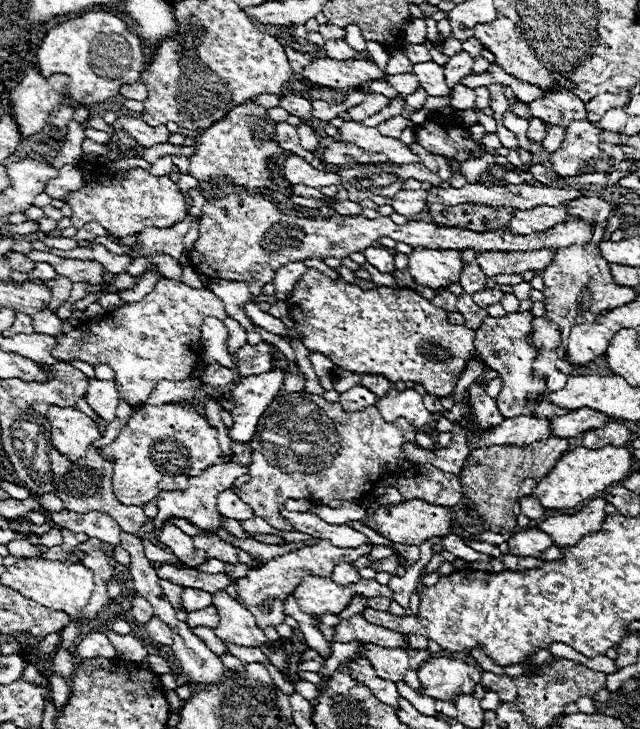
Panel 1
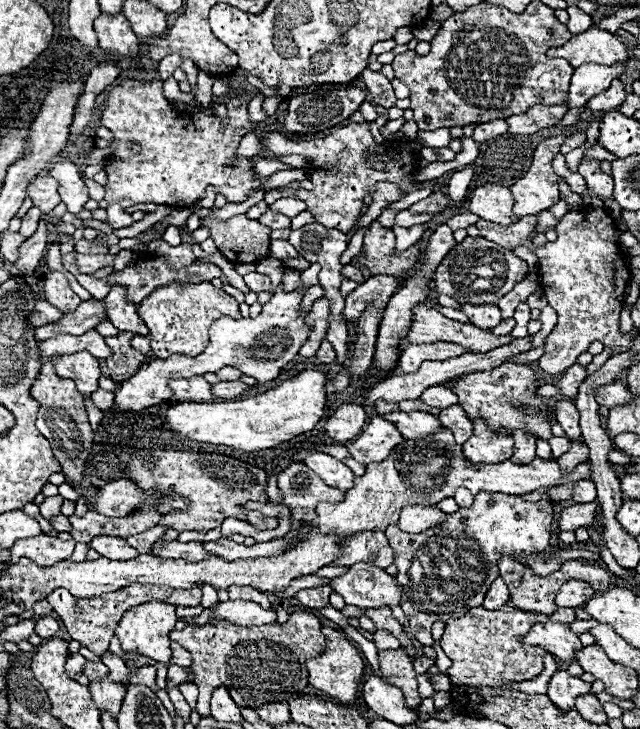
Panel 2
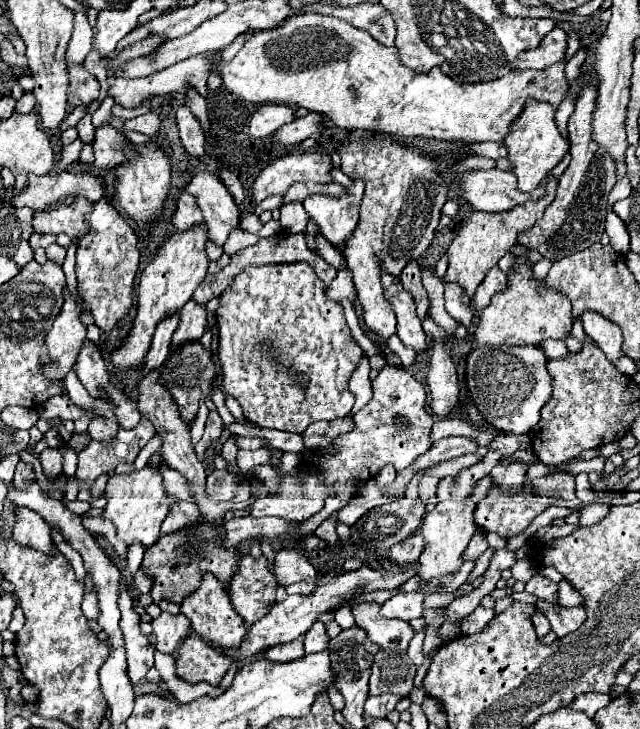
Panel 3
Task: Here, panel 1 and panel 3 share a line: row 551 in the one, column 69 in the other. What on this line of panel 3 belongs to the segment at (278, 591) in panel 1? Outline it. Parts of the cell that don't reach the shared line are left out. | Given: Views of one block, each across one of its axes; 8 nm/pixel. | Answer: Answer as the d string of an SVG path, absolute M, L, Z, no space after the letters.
M64 290L64 308L54 320L52 330L46 334L46 346L50 362L42 364L42 374L50 380L64 378L72 370L72 360L76 360L76 344L86 338L86 326L78 320L80 308Z

